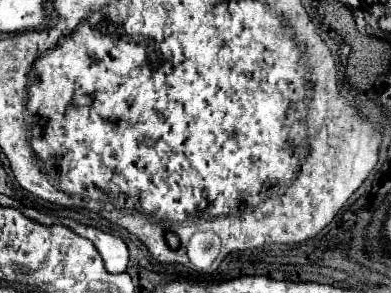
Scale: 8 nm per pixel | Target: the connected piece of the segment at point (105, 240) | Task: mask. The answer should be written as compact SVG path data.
M54 215L54 223L70 225L78 235L90 239L96 245L98 253L102 255L102 259L106 263L106 269L110 273L122 273L122 271L126 271L126 265L128 265L128 247L126 247L126 243L120 237L116 237L112 233L104 233L104 231L100 231L96 227L82 225L82 223L78 223L74 219L68 219L68 217L56 217Z

